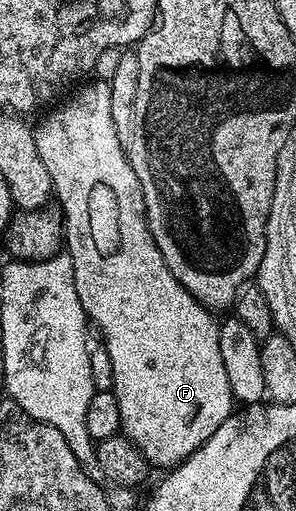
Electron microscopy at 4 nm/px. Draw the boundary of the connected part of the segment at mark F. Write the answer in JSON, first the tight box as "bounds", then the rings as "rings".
{"bounds":[35,82,234,470],"rings":[[[107,82],[91,83],[86,85],[81,92],[74,93],[61,108],[53,107],[51,109],[53,112],[41,122],[40,128],[38,124],[35,129],[36,145],[42,162],[46,162],[46,170],[50,170],[55,199],[60,199],[58,208],[64,222],[66,255],[72,259],[74,266],[74,286],[78,286],[78,298],[82,302],[89,321],[100,329],[100,335],[110,354],[111,392],[118,398],[118,414],[122,414],[120,432],[127,436],[130,442],[134,442],[134,446],[138,446],[138,450],[149,465],[156,467],[157,464],[160,470],[168,470],[183,462],[190,454],[197,452],[211,438],[214,430],[218,430],[218,426],[222,426],[222,422],[226,422],[226,418],[234,411],[230,381],[226,378],[226,365],[222,362],[222,349],[218,346],[220,324],[212,317],[215,315],[186,291],[178,282],[178,278],[174,278],[174,274],[170,272],[170,266],[166,266],[166,262],[162,258],[162,250],[158,250],[158,246],[150,234],[148,219],[144,216],[144,199],[142,198],[142,186],[138,182],[138,174],[134,174],[134,170],[130,166],[122,137],[116,133],[116,127],[112,121],[110,86]]]}

